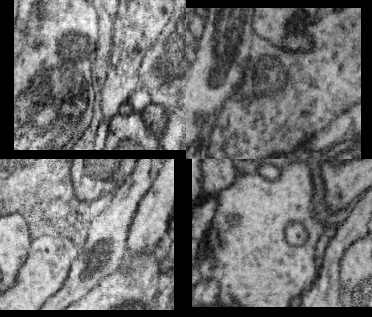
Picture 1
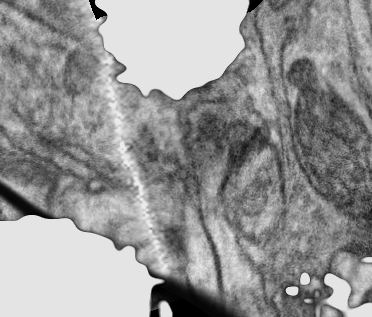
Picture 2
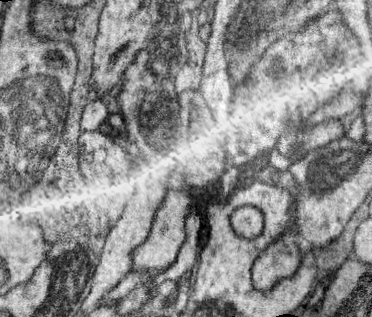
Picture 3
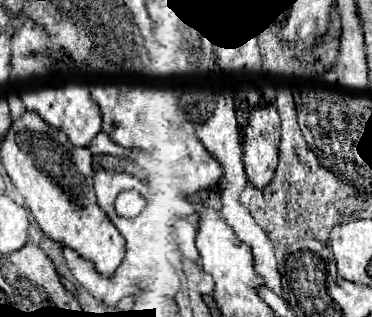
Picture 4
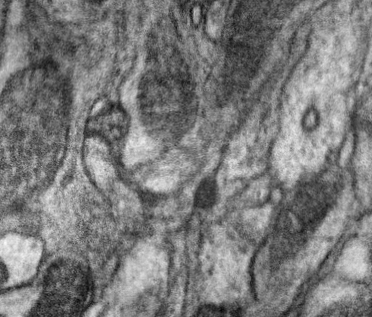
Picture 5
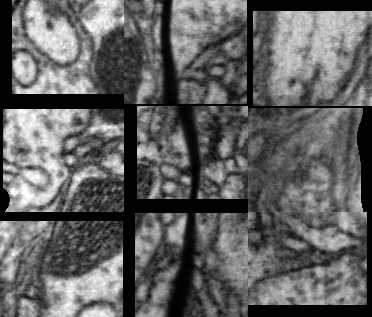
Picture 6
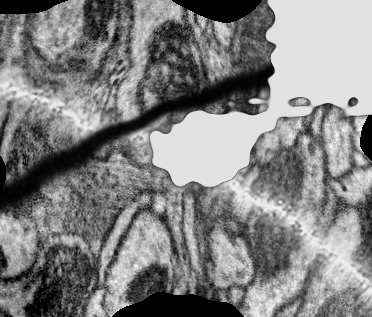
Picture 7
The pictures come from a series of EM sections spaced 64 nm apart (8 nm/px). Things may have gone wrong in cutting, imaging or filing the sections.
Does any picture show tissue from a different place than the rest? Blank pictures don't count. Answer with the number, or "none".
6

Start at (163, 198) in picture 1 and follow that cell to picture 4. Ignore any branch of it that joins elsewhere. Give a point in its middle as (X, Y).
(230, 263)

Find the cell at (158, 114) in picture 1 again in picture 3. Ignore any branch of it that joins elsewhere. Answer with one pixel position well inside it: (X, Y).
(116, 121)

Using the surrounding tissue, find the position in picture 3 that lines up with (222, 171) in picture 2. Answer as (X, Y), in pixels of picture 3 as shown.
(144, 153)

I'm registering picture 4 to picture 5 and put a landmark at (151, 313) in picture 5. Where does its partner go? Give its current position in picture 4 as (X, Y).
(221, 303)

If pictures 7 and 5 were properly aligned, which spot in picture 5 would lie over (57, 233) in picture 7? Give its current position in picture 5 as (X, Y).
(61, 253)

